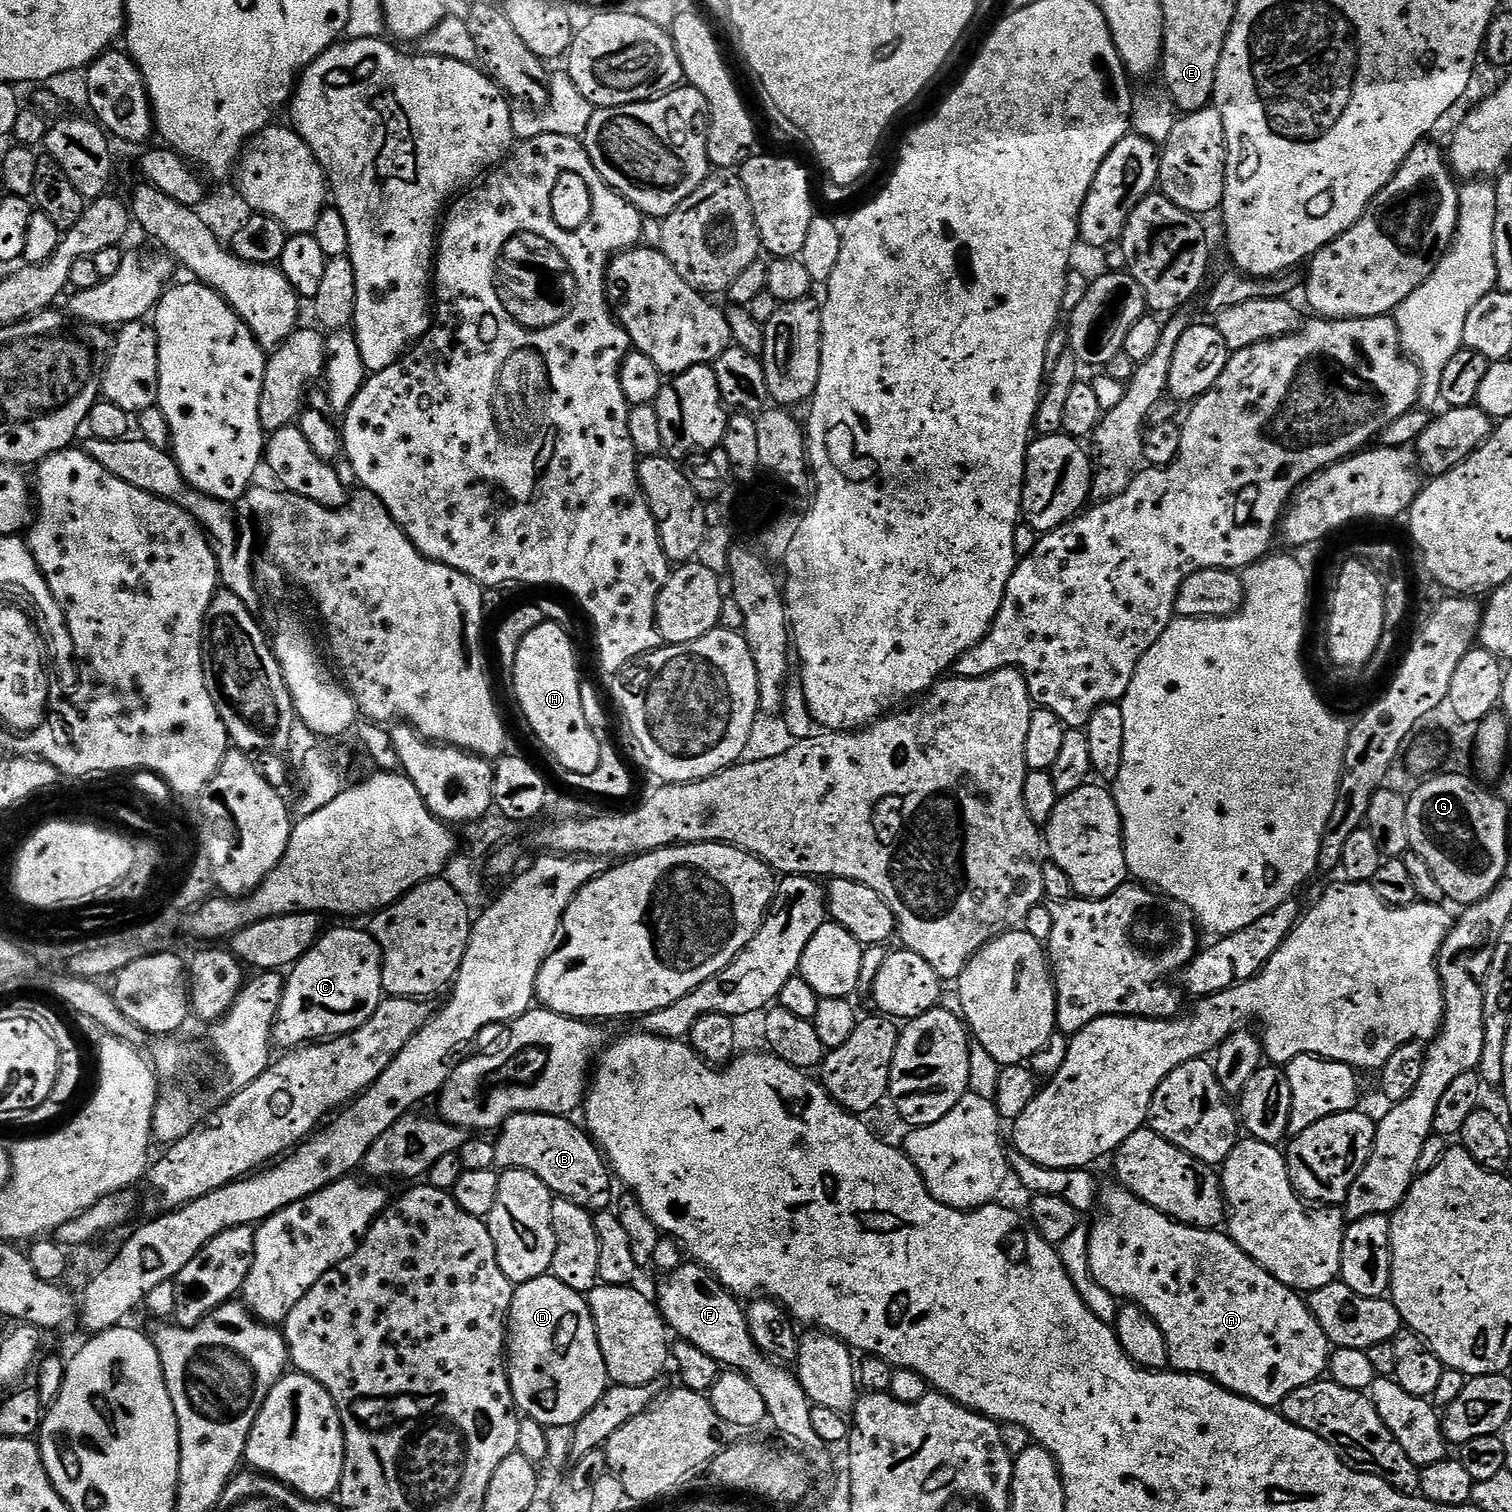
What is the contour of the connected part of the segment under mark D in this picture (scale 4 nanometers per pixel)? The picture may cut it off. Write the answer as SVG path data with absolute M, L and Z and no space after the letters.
M551 1274L534 1278L513 1291L506 1329L506 1363L517 1409L527 1419L536 1420L547 1429L554 1426L572 1428L610 1387L606 1362L598 1346L598 1334L587 1299L581 1293L570 1290L570 1286L558 1282Z

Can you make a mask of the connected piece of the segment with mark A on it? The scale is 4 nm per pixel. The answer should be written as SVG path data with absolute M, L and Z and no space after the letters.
M1101 1187L1098 1192L1096 1221L1088 1233L1090 1274L1117 1301L1136 1304L1158 1322L1166 1338L1169 1365L1175 1371L1205 1376L1263 1408L1276 1408L1286 1394L1327 1373L1330 1345L1301 1293L1278 1282L1223 1231L1180 1224L1144 1204L1127 1188L1115 1187Z

